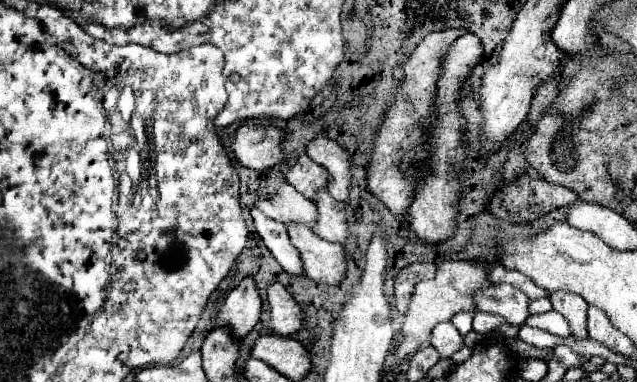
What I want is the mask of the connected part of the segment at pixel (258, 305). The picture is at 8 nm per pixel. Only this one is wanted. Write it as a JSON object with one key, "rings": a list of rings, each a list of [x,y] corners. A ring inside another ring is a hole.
{"rings":[[[244,278],[238,288],[234,288],[212,320],[210,328],[232,328],[232,338],[244,338],[258,322],[262,312],[262,300],[252,278]]]}

